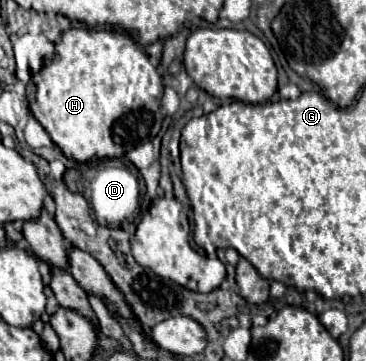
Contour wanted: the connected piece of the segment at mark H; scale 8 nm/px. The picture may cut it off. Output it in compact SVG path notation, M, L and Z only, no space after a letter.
M86 27L64 31L56 43L52 63L34 75L34 83L35 103L30 105L30 111L41 125L44 125L41 120L45 120L44 129L68 159L88 161L92 157L122 157L136 145L156 137L160 131L160 101L164 85L158 71L148 61L148 55L128 34Z

